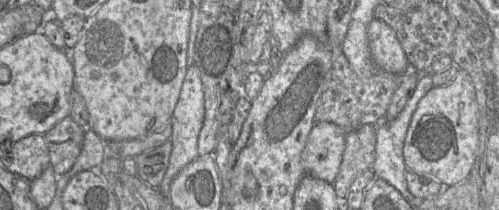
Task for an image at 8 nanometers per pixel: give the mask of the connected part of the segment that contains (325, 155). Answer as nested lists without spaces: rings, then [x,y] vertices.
[[[317,122],[301,154],[305,175],[334,183],[345,150],[346,132],[331,122]]]

